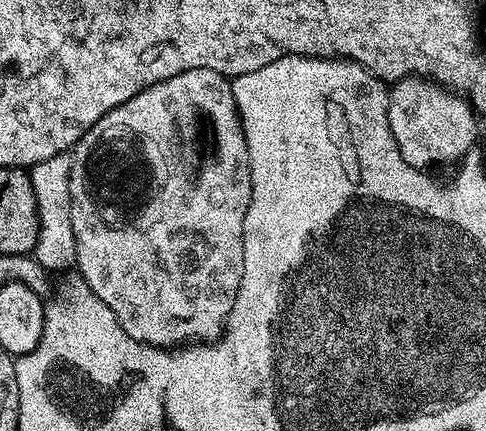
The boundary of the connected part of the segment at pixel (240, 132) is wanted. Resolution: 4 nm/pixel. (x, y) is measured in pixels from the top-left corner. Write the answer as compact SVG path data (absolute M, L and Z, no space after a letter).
M191 69L182 71L165 81L156 81L134 95L126 103L111 109L82 139L70 153L70 223L74 227L76 240L76 264L79 276L85 284L118 319L122 331L130 339L138 339L144 345L161 347L183 347L189 343L207 343L224 332L228 316L236 302L238 287L242 283L242 263L244 262L244 223L248 220L248 208L252 198L250 179L250 159L248 144L244 138L244 128L240 126L240 112L232 94L232 82L218 71Z

